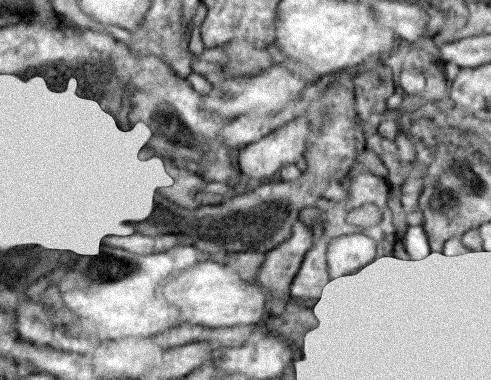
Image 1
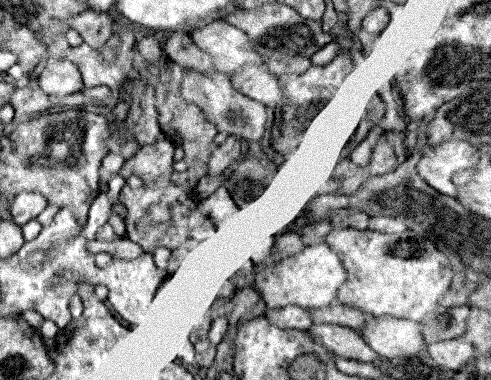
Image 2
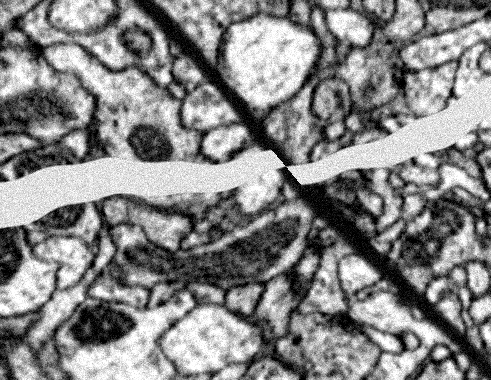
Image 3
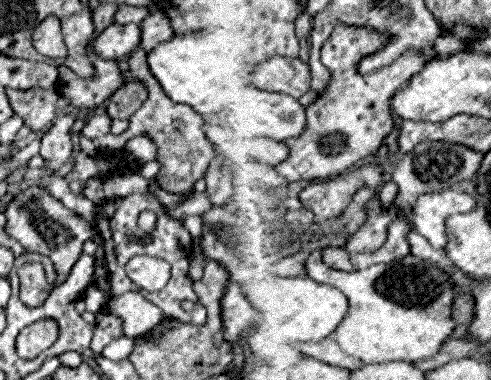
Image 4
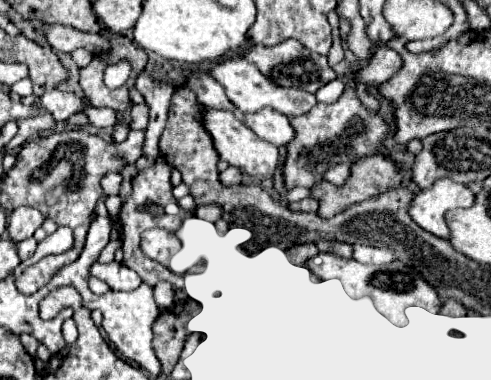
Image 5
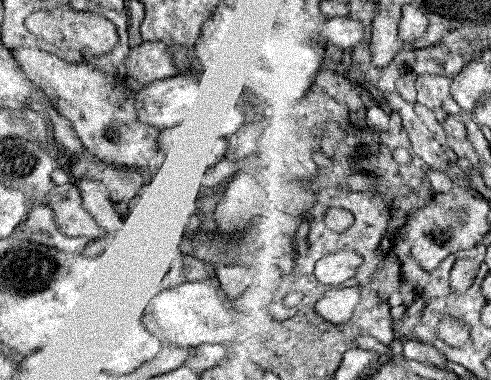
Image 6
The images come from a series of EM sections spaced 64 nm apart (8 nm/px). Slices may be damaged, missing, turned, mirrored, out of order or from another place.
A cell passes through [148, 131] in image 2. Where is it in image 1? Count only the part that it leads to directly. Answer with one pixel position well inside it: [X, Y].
[372, 87]

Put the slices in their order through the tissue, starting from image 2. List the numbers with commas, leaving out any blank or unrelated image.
2, 5, 1, 3, 4, 6

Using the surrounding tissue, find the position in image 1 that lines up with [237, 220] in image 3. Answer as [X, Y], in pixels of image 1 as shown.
[241, 188]

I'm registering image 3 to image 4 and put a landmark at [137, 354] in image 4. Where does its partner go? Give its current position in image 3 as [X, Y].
[372, 347]

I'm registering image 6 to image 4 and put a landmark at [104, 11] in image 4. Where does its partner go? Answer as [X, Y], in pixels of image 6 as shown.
[360, 1]

